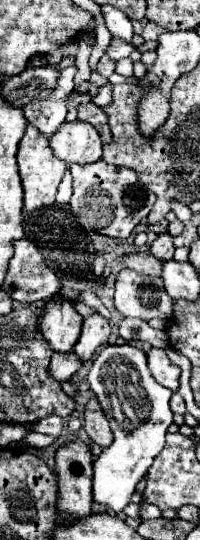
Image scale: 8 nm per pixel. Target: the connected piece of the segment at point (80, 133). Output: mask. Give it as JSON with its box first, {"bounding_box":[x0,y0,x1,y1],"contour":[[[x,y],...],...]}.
{"bounding_box":[49,119,101,163],"contour":[[[75,119],[63,121],[49,137],[49,147],[65,163],[93,163],[101,159],[101,137],[93,125]]]}

